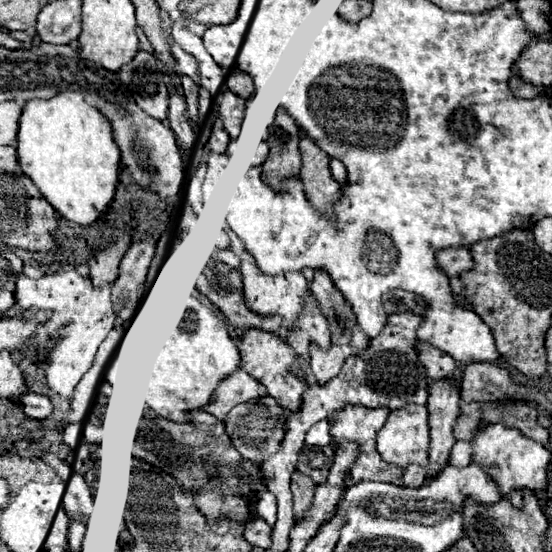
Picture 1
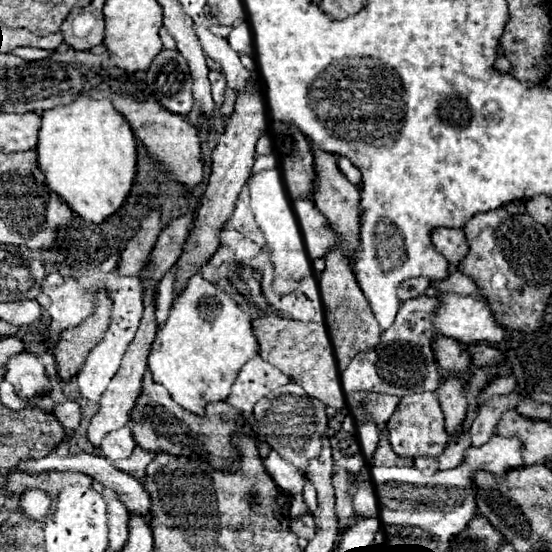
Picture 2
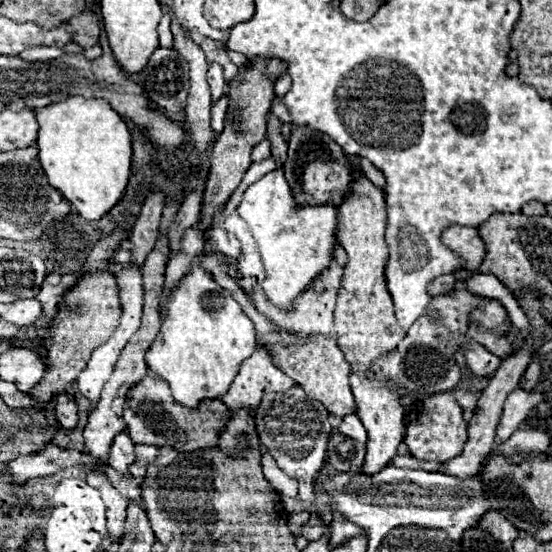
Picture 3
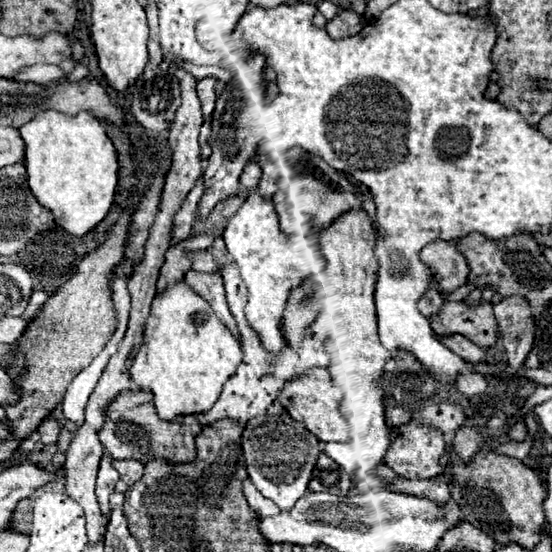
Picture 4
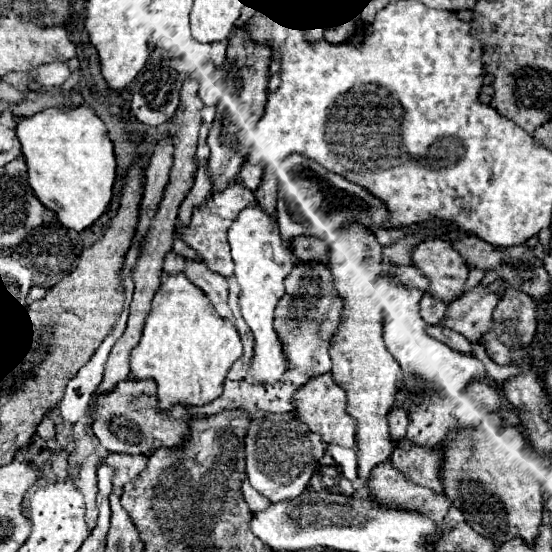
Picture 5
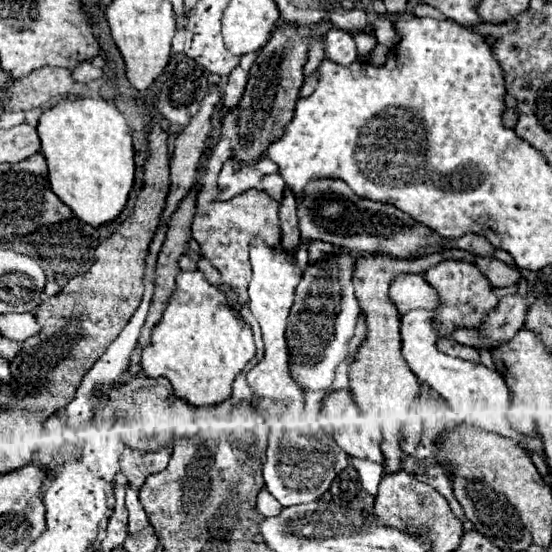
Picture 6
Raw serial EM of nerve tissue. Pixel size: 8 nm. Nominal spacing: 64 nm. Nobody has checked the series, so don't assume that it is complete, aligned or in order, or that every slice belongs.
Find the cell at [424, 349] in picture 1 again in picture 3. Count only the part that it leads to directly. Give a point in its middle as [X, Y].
[480, 359]

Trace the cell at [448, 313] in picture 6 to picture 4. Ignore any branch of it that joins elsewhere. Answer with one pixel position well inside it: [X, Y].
[450, 267]

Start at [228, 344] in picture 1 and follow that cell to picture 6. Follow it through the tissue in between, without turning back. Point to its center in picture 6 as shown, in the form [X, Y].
[200, 345]

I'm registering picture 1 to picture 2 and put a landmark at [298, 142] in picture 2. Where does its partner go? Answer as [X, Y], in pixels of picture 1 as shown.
[294, 144]

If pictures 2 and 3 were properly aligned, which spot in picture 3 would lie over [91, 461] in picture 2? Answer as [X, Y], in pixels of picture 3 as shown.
[93, 461]

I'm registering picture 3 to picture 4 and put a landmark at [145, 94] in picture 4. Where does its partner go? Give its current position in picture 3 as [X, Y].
[154, 73]

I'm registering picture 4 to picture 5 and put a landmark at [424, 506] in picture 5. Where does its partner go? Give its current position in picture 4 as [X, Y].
[419, 499]

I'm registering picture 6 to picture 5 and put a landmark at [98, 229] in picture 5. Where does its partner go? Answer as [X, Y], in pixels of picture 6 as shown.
[118, 231]

